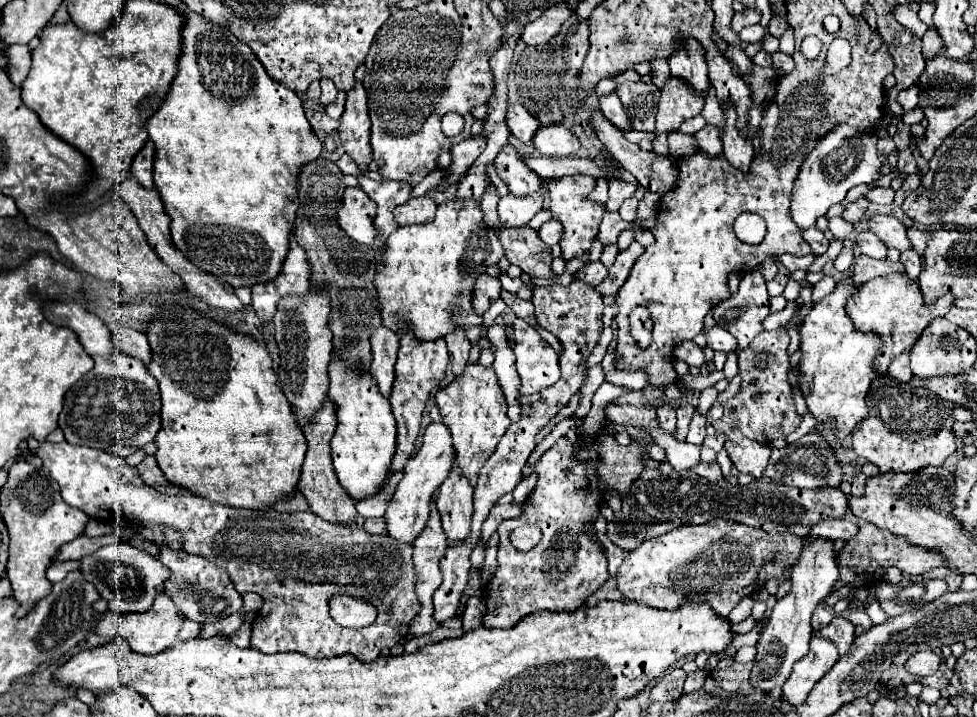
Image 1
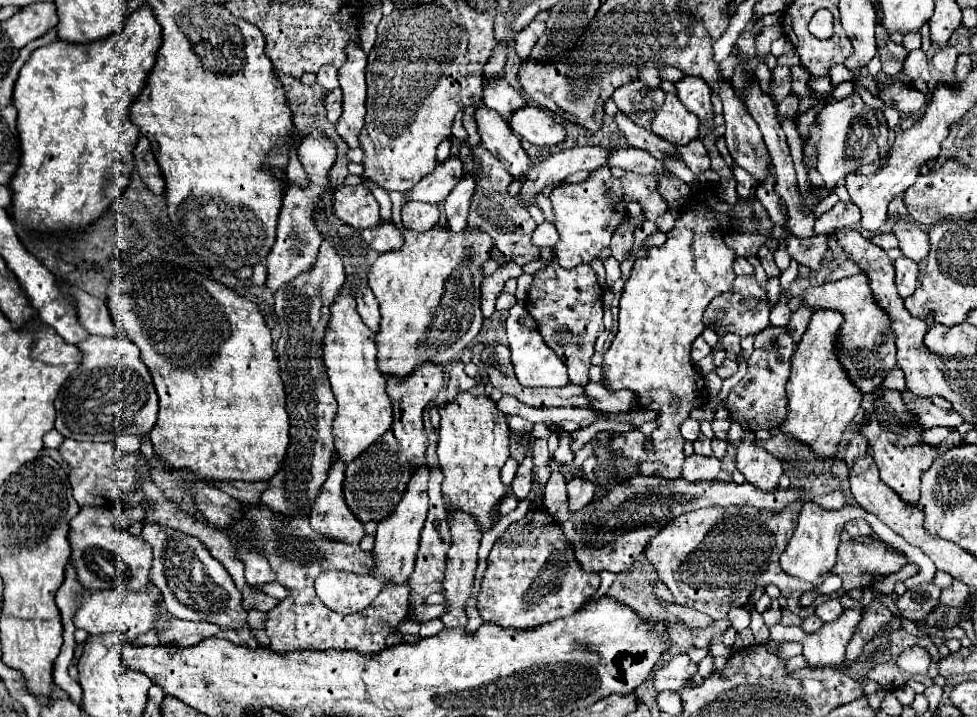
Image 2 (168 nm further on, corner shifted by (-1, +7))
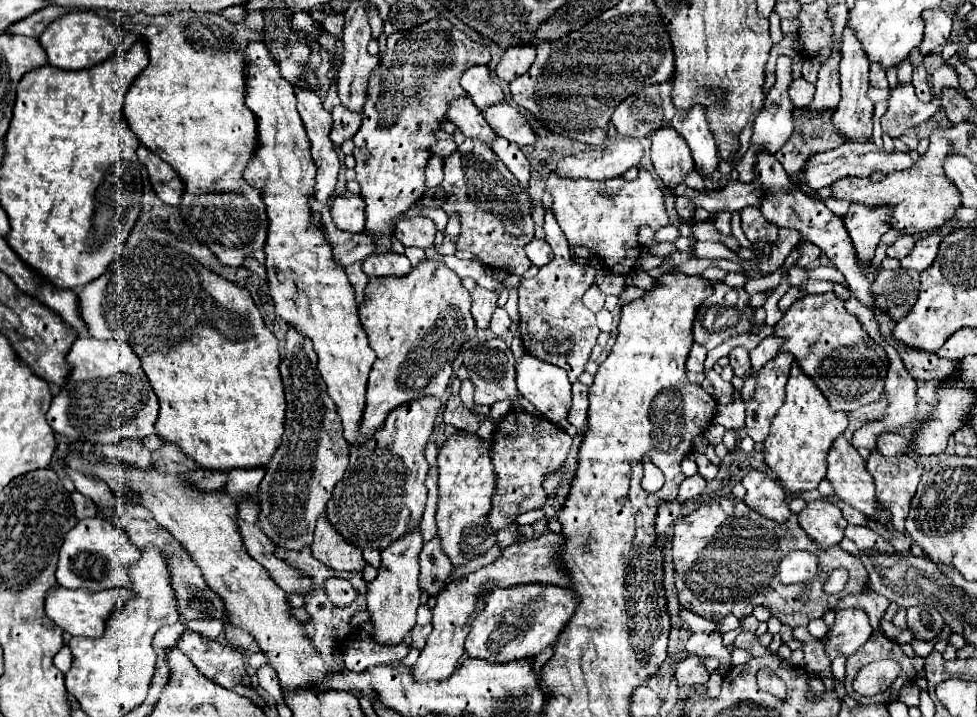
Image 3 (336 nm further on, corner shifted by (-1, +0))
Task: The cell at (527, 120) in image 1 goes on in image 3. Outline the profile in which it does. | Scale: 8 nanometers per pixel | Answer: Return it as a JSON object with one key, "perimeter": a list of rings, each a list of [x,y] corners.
{"perimeter":[[[488,65],[470,67],[464,73],[460,83],[466,89],[466,93],[472,97],[472,101],[478,109],[488,109],[492,105],[506,101],[506,95],[504,95],[498,79],[492,75]]]}

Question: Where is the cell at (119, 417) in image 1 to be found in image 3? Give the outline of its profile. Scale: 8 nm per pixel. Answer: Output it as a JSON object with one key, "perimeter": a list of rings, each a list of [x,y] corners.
{"perimeter":[[[94,337],[76,339],[66,361],[70,363],[70,375],[46,413],[56,435],[68,443],[106,445],[120,439],[142,439],[154,433],[160,409],[158,397],[128,343],[100,341]]]}

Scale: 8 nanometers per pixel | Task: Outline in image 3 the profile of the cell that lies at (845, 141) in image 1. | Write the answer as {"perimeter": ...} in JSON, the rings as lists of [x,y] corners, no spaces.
{"perimeter":[[[846,27],[842,31],[842,59],[840,59],[840,81],[842,81],[842,99],[832,115],[832,125],[844,139],[856,143],[856,141],[870,141],[872,139],[872,113],[874,103],[868,99],[868,71],[870,71],[870,59],[864,53],[856,33]]]}

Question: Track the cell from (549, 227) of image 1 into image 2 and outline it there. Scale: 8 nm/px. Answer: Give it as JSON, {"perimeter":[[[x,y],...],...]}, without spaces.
{"perimeter":[[[548,222],[540,224],[540,226],[534,230],[534,234],[532,234],[532,244],[534,244],[536,248],[552,248],[552,246],[556,244],[556,240],[558,240],[556,226],[554,226],[554,224],[548,224]]]}

